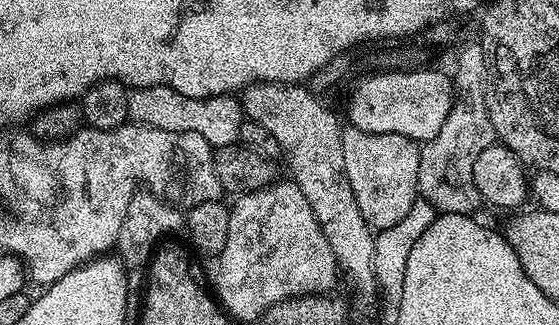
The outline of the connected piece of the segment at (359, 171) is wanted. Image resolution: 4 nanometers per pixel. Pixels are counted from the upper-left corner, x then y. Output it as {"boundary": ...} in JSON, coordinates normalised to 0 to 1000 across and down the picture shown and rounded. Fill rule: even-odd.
{"boundary":[[[621,394],[614,403],[617,542],[628,569],[639,640],[653,665],[657,692],[673,711],[703,702],[710,677],[725,677],[732,640],[751,606],[748,511],[751,440],[708,412],[669,412]]]}

